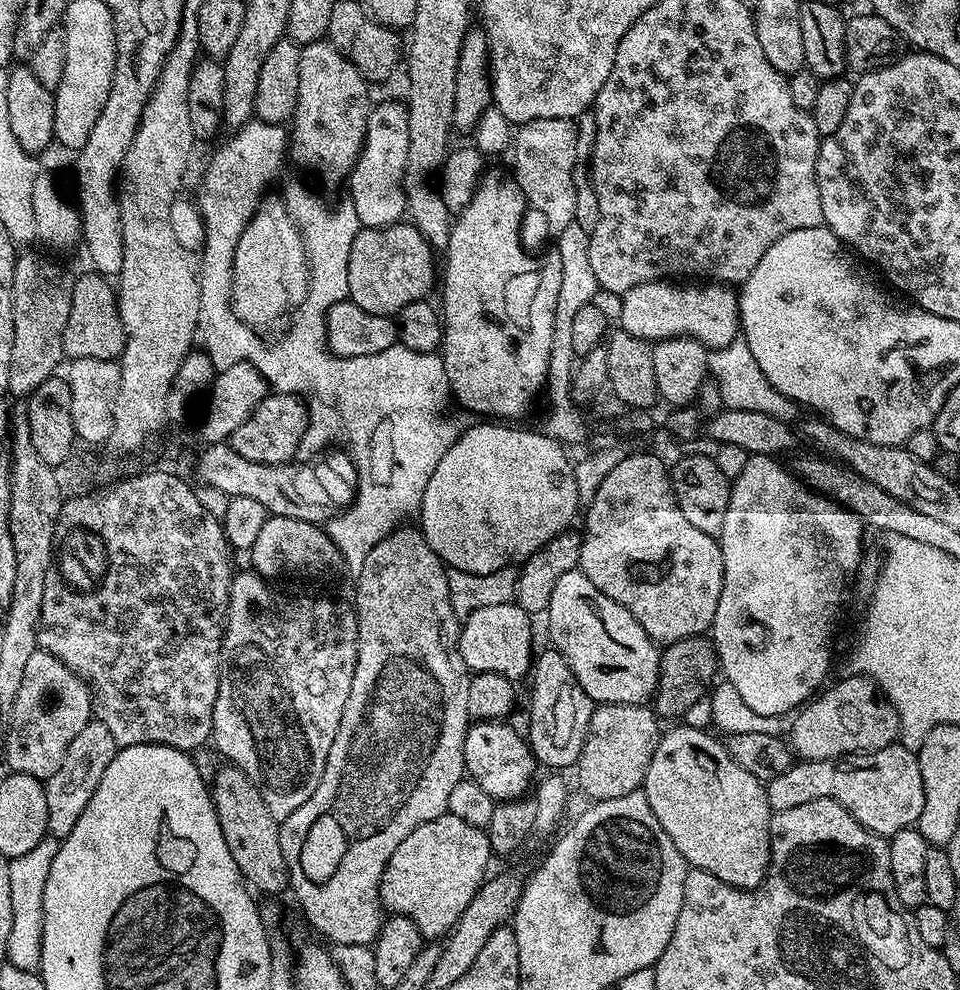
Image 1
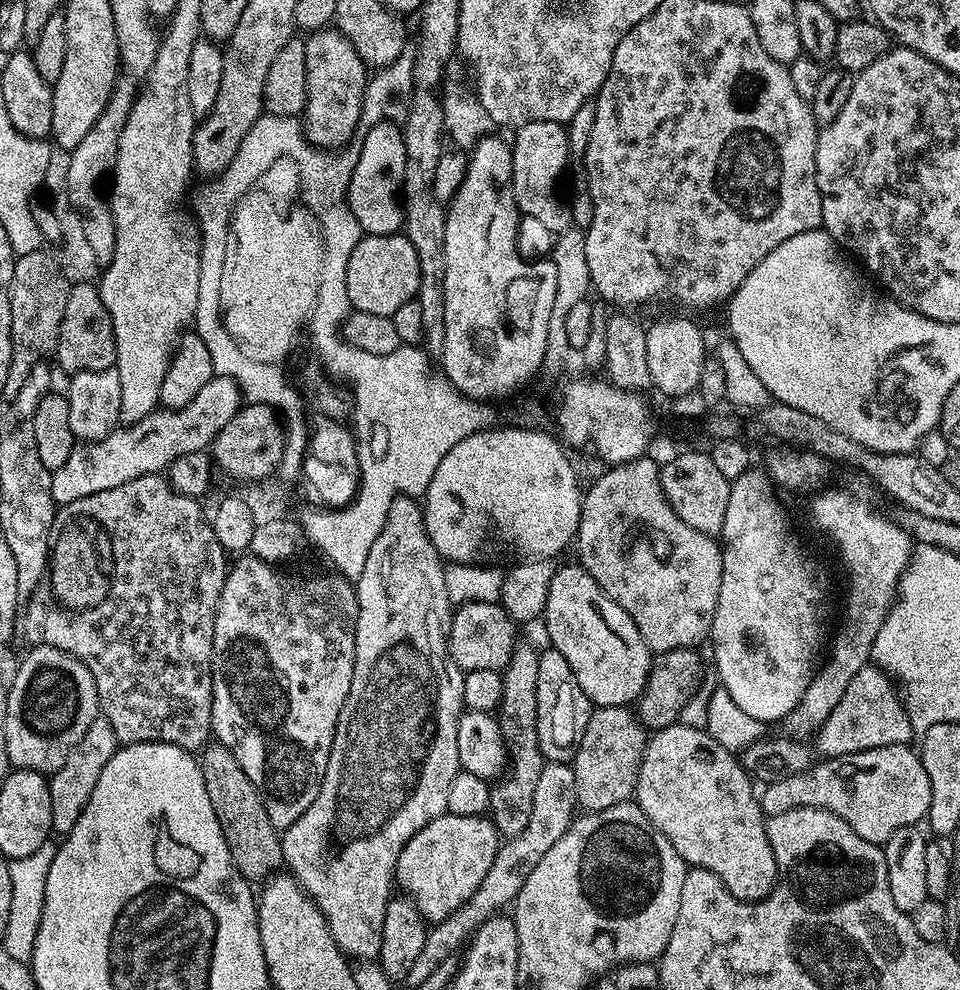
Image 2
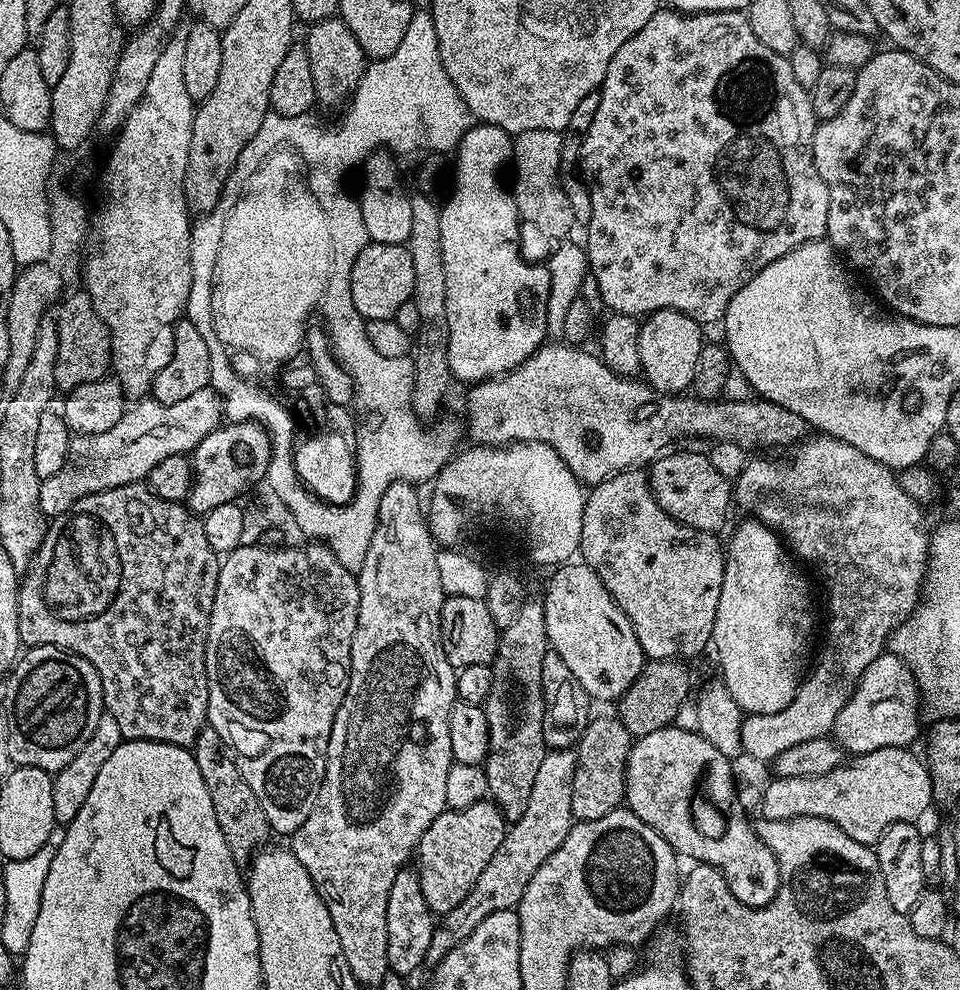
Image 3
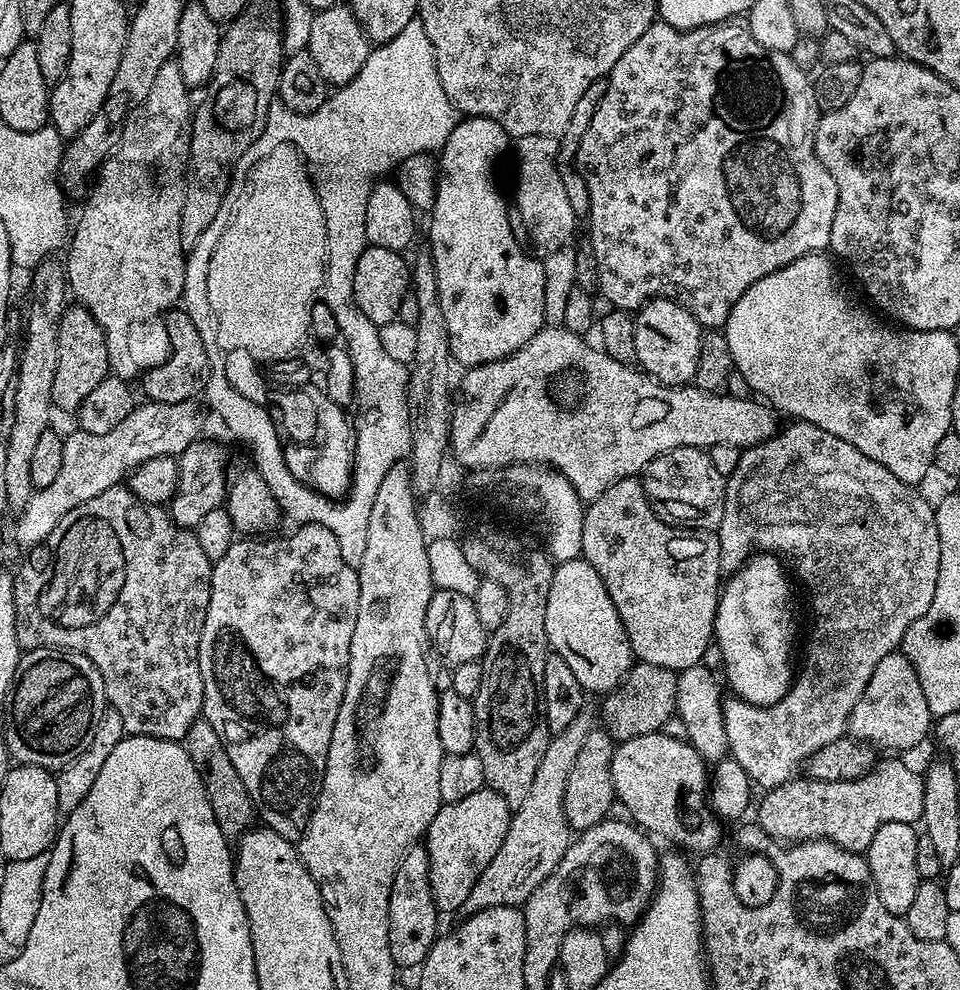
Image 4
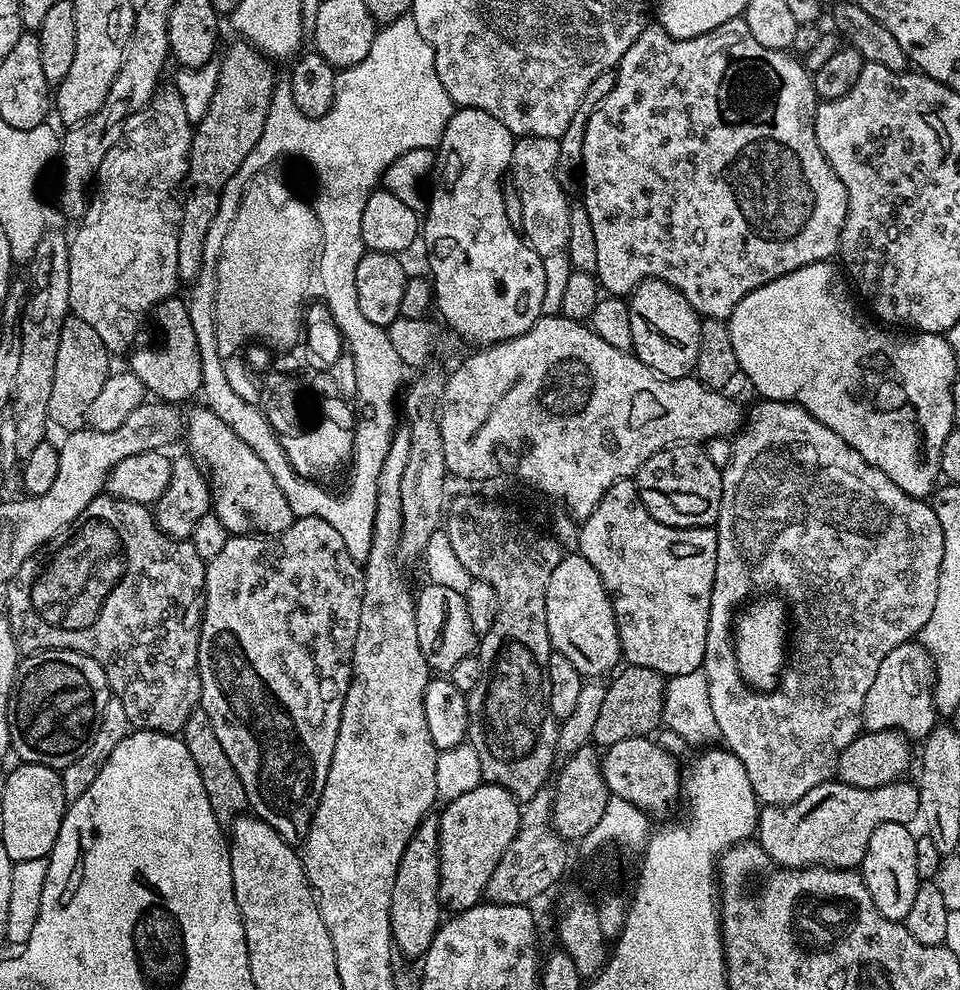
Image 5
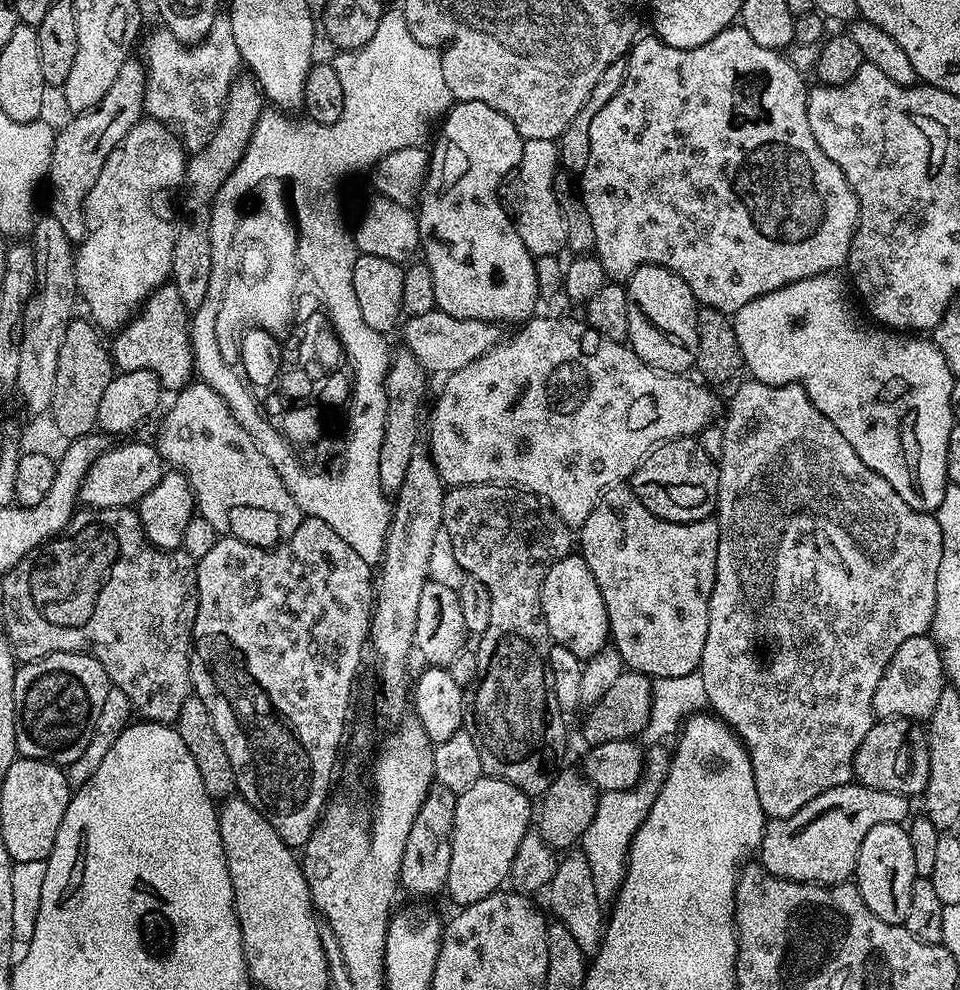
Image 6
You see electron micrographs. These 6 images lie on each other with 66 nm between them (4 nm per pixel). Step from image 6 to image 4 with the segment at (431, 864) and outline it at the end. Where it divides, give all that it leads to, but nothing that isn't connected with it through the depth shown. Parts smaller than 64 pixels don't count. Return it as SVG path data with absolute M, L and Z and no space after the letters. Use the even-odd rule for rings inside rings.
M417 846L406 850L402 862L398 862L398 874L394 874L394 886L390 886L390 958L394 958L397 969L416 970L423 964L426 954L430 954L432 943L438 939L436 916L438 917L438 909L430 886L428 849L424 846Z

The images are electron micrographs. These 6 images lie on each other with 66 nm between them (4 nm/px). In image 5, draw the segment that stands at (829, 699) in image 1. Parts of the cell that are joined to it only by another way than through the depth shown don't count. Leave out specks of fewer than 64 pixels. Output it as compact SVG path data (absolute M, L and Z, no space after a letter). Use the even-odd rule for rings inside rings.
M909 642L890 650L890 654L886 654L886 658L882 658L882 666L878 666L878 674L870 686L870 691L866 694L862 717L863 727L869 732L896 730L904 733L909 741L923 741L938 724L936 699L932 696L933 683L932 656L919 642Z

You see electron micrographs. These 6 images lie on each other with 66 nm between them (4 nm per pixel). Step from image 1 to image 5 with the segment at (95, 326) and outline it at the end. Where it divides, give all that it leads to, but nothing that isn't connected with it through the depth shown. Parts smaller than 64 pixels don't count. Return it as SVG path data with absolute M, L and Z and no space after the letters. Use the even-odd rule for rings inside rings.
M68 315L62 326L62 338L58 338L58 358L54 361L54 387L50 389L48 419L53 425L64 428L65 433L77 432L85 427L90 405L106 386L110 375L108 347L98 338L97 332L82 318Z

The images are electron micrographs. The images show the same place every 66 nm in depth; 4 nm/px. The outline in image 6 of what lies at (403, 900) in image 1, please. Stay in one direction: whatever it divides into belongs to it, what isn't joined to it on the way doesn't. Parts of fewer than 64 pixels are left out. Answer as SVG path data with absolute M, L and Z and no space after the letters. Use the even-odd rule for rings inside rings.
M483 775L470 790L459 793L454 806L446 896L456 906L463 906L482 902L482 898L501 891L500 883L509 879L514 854L518 854L518 846L522 846L522 838L526 838L533 824L533 801L510 782Z

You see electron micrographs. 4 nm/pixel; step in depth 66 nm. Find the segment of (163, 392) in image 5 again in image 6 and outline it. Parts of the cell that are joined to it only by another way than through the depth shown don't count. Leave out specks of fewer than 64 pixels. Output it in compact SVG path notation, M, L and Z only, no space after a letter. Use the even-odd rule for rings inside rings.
M171 282L155 288L140 305L140 311L115 333L110 355L120 372L150 370L160 380L161 389L179 390L194 376L194 358L188 326L190 309L182 302L178 286Z

